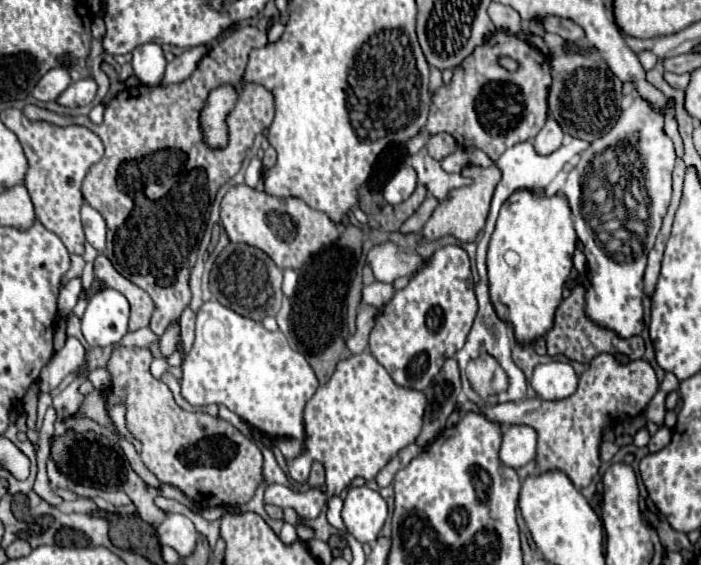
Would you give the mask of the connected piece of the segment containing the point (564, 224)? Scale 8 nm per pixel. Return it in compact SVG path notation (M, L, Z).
M517 190L511 194L501 206L495 232L489 242L487 252L487 268L489 268L489 290L491 302L501 320L509 320L515 328L515 338L519 342L535 342L537 336L543 336L551 324L555 310L562 301L565 280L573 268L573 252L575 252L575 230L571 220L571 208L563 194L545 196L541 190Z

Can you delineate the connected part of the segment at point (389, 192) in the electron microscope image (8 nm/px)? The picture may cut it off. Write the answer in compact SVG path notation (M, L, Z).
M405 164L397 170L397 174L389 180L389 184L385 186L385 200L389 204L401 204L405 198L409 198L413 194L417 186L417 172L413 166Z

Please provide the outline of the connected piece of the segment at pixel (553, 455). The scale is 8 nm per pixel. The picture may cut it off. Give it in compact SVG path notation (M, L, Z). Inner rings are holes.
M599 354L579 376L579 388L569 398L557 402L547 402L543 398L525 398L521 402L485 406L483 412L487 418L499 424L527 424L535 428L539 434L539 470L547 472L557 468L565 472L577 488L585 488L591 484L601 466L599 446L603 440L603 432L607 428L613 428L617 422L643 414L657 388L659 380L647 360L641 358L629 364L619 364L613 354Z

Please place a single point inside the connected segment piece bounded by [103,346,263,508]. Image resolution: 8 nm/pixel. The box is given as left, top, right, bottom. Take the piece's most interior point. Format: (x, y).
(208, 459)

